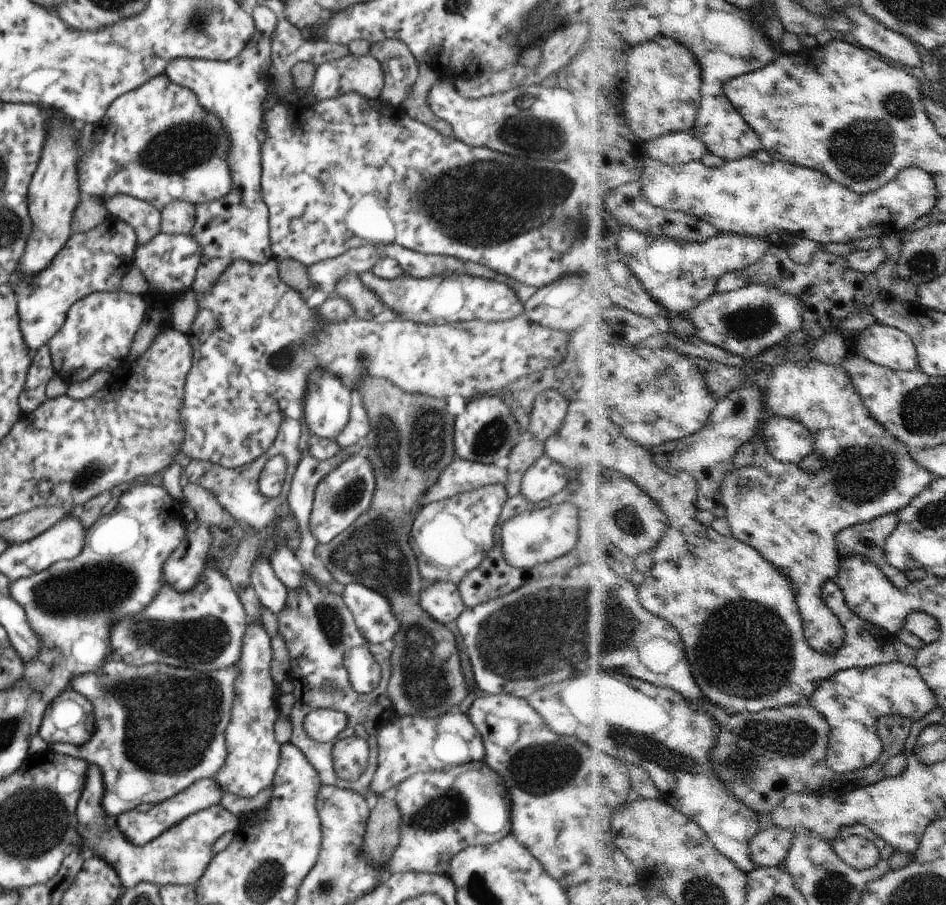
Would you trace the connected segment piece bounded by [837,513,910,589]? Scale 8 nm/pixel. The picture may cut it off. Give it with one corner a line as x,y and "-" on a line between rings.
889,513
880,519
872,520
840,532
837,536
837,546
843,559
849,555
865,555
873,559
885,574
900,588
909,586
910,578
907,572
889,564
883,546
888,538
896,531
900,523
898,513

